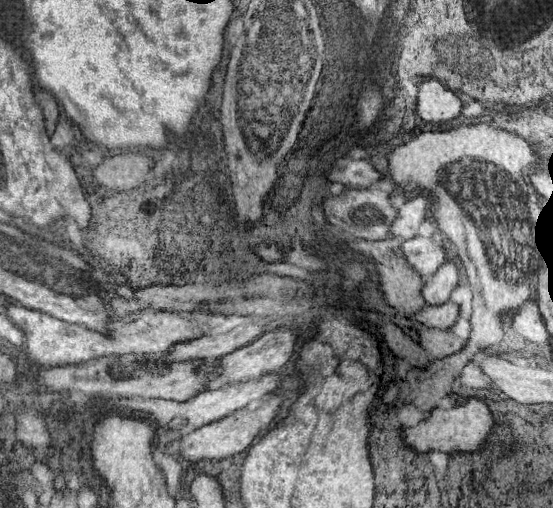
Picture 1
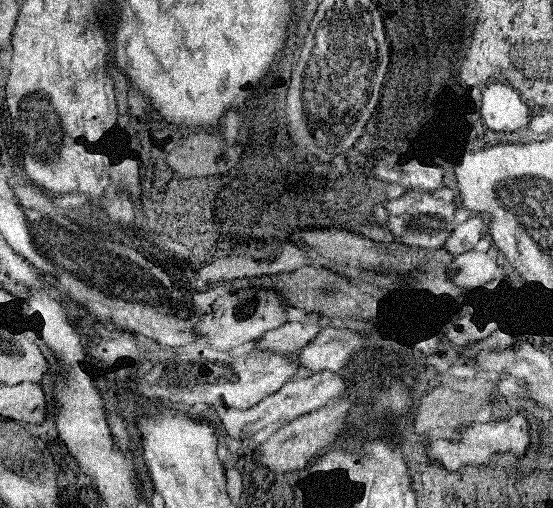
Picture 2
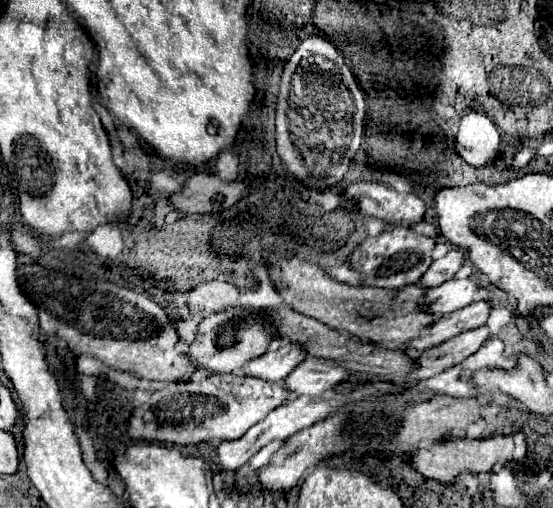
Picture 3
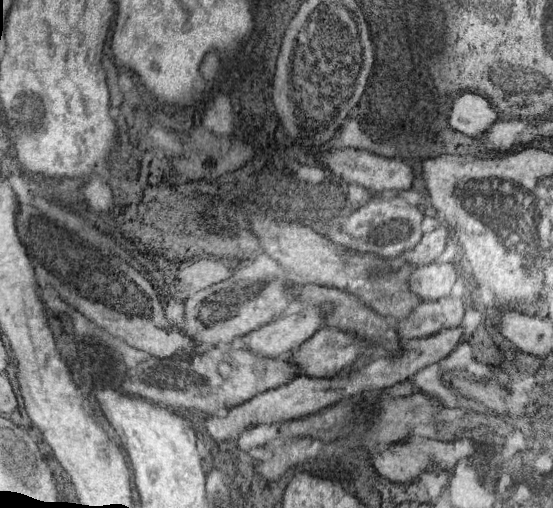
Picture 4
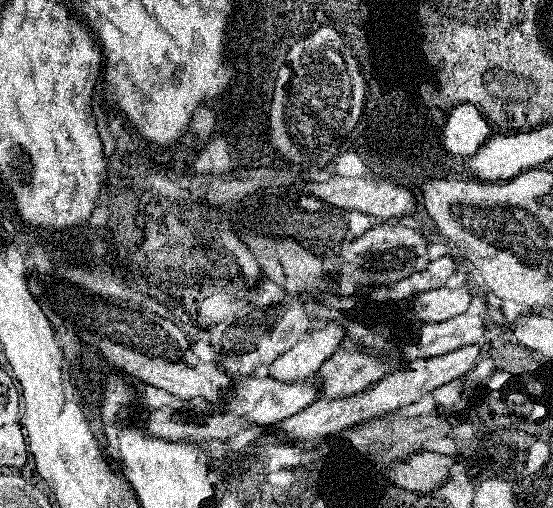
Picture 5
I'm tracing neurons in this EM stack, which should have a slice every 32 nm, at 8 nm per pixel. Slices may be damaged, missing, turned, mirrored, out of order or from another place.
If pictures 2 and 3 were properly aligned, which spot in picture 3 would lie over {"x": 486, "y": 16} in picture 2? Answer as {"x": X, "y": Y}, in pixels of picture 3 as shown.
{"x": 464, "y": 45}

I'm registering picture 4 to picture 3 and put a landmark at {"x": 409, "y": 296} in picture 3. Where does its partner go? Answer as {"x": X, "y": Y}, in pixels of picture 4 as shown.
{"x": 407, "y": 267}

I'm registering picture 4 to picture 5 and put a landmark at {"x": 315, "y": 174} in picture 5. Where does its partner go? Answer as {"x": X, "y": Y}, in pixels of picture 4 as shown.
{"x": 316, "y": 143}

